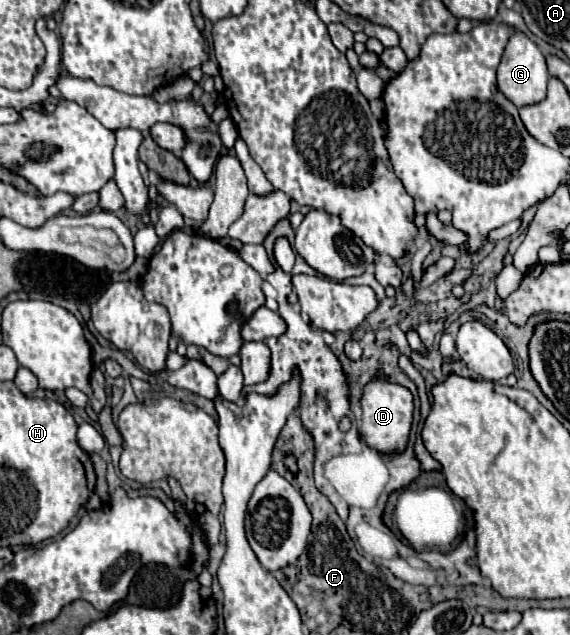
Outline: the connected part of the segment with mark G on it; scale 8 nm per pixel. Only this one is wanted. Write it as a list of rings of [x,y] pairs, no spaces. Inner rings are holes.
[[[514,32],[508,40],[502,62],[498,66],[498,88],[500,88],[500,92],[516,108],[524,108],[524,106],[538,104],[546,98],[546,82],[548,82],[548,72],[546,72],[546,60],[544,60],[542,52],[538,50],[538,46],[528,36],[524,36],[522,32]]]

